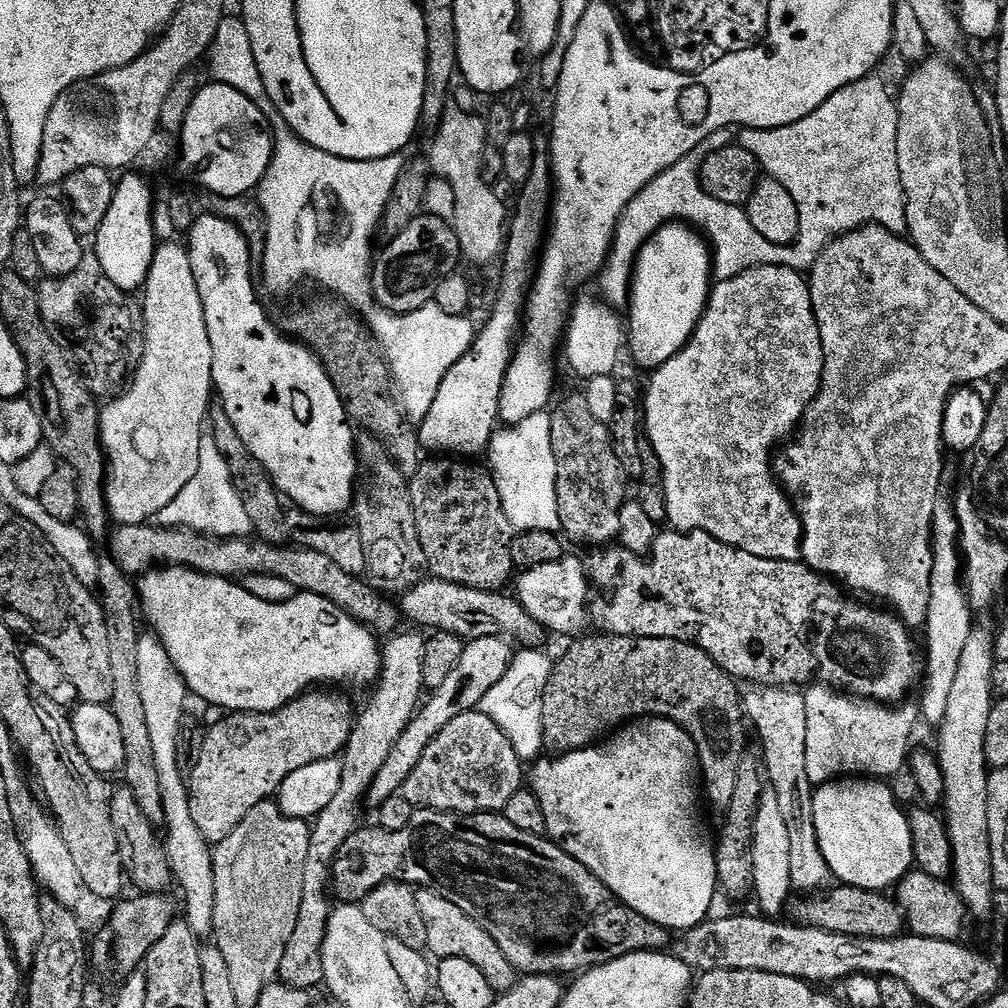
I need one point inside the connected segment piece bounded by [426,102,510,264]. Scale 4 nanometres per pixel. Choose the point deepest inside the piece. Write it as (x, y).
(479, 219)

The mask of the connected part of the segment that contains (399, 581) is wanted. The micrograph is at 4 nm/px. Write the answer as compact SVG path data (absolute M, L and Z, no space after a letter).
M364 434L357 439L358 483L354 493L354 527L362 534L366 550L367 575L384 583L388 594L403 594L429 575L426 550L418 538L409 477L394 462L382 441Z

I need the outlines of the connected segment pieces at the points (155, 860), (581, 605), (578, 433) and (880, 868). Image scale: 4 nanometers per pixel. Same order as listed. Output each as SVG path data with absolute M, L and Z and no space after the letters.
M120 786L120 789L113 791L110 796L108 805L112 821L114 822L114 830L116 837L120 843L120 857L124 863L124 870L129 881L132 880L137 884L139 891L144 894L164 894L169 891L168 887L173 887L172 867L168 861L168 853L165 845L156 837L157 829L146 818L146 814L142 814L142 806L138 806L138 798L134 798L134 794L127 786Z
M571 554L563 559L548 563L533 563L531 567L515 581L514 595L520 605L549 633L561 632L567 638L583 633L588 624L588 588L590 577L583 559Z
M583 394L568 396L558 404L550 412L550 442L556 463L556 497L563 535L576 544L611 545L620 535L622 506L630 496L629 474L618 462L609 425L594 418Z
M837 778L819 785L812 793L818 846L822 846L822 858L826 858L833 877L841 885L878 892L891 889L913 871L912 828L908 825L905 809L900 809L895 794L884 784L887 783L876 778Z

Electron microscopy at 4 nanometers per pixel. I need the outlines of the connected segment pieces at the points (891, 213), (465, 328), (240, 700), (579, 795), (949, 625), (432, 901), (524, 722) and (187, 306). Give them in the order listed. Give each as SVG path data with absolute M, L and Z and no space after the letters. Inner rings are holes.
M875 75L866 76L866 77L864 77L864 79L859 80L858 82L854 82L850 86L846 86L842 90L838 90L830 98L826 98L826 102L822 102L822 106L818 106L818 110L814 110L813 112L811 112L811 114L809 114L809 116L807 116L806 118L802 118L798 122L794 122L790 126L782 126L781 128L744 128L744 129L741 129L739 131L738 135L740 135L740 136L737 138L736 138L736 136L733 136L733 134L735 134L735 133L731 129L724 129L722 131L715 131L714 134L708 135L706 137L706 139L704 139L702 141L702 143L699 144L699 146L697 146L693 151L690 152L690 154L688 154L686 157L680 159L678 163L676 163L674 166L670 167L668 170L664 171L662 174L658 174L658 178L654 178L654 182L650 182L646 186L642 186L642 190L638 190L638 194L634 194L634 198L630 202L630 206L626 206L626 210L622 214L622 218L620 219L620 221L618 222L618 226L616 227L616 237L614 239L612 239L612 249L610 249L608 251L608 260L606 261L606 263L604 263L604 267L601 268L599 273L598 273L598 281L600 280L600 292L601 292L601 293L599 292L599 295L602 297L602 300L605 303L607 303L608 306L611 307L612 309L615 309L615 310L627 309L628 296L632 293L632 272L636 268L636 256L642 250L642 246L645 244L645 242L647 242L647 240L649 240L652 237L652 235L655 234L657 232L657 230L659 230L659 228L663 224L671 224L673 222L683 222L683 223L699 230L702 233L704 239L708 241L709 248L712 249L712 271L713 271L715 279L717 281L729 280L730 278L734 278L738 274L742 274L746 270L750 270L751 268L757 268L760 264L777 264L778 266L786 266L787 268L794 268L797 270L811 269L811 266L814 263L814 261L816 261L820 257L820 255L822 254L822 250L828 245L828 243L831 242L831 240L836 240L840 236L845 236L848 232L853 232L856 228L863 228L865 224L881 224L881 226L883 228L889 228L891 232L894 232L897 234L907 233L908 223L906 222L906 206L904 205L904 191L902 190L902 178L898 174L898 110L896 109L896 100L894 99L893 93L891 96L891 94L888 93L886 89L884 89L883 82L880 80L876 80L876 79L877 79L877 77ZM735 138L736 138L736 142L740 145L740 147L742 147L746 150L749 150L750 154L752 154L756 158L756 160L759 161L761 169L763 169L763 171L765 173L767 173L767 175L769 177L771 177L771 179L777 180L778 182L782 182L782 186L786 186L786 190L790 190L790 198L794 198L794 202L798 206L798 214L800 215L800 233L798 234L798 238L796 239L796 241L794 241L793 244L775 244L774 242L766 242L766 238L762 238L762 234L758 234L758 230L754 230L754 226L750 222L750 218L748 217L747 211L745 211L745 209L743 207L741 207L741 205L739 205L739 204L727 204L726 202L718 202L718 198L710 198L710 194L706 194L703 186L701 185L700 172L701 172L702 161L704 161L705 158L709 157L710 154L716 153L718 150L728 148L729 145L731 145L735 141Z
M226 18L222 26L218 26L218 34L206 57L207 64L212 71L211 79L215 83L234 86L234 90L242 90L242 94L246 94L250 102L260 107L274 133L272 161L258 185L258 193L260 192L258 203L262 206L268 223L268 237L262 263L273 290L280 296L288 296L296 288L295 280L313 280L314 283L329 288L332 291L329 293L333 297L339 298L352 309L353 313L359 314L368 331L371 332L379 351L389 363L389 371L395 386L394 392L400 401L400 407L410 421L419 424L433 405L438 387L441 386L442 378L449 372L450 366L456 365L472 347L476 328L467 317L446 314L434 302L413 312L388 312L376 303L376 298L372 295L373 261L370 256L368 260L368 243L375 238L376 232L378 236L388 199L404 169L405 157L397 154L377 160L347 160L338 158L334 154L326 154L301 140L289 128L280 111L274 106L274 102L269 100L266 94L262 74L258 74L258 62L254 62L254 46L250 46L250 34L246 34L243 19ZM312 204L320 204L324 212L336 212L341 208L344 211L345 222L352 224L348 228L348 233L345 236L320 236L320 228Z
M156 566L151 570L148 570L143 573L139 577L138 580L138 608L142 613L143 619L146 621L148 619L148 624L151 631L155 634L156 637L160 639L161 644L163 644L164 648L170 654L170 658L174 662L174 666L180 671L180 677L184 679L184 685L188 687L189 693L193 697L196 696L200 700L205 700L208 704L213 704L216 708L228 708L229 713L235 714L238 712L277 712L279 708L282 706L286 706L295 698L295 696L299 696L301 692L309 691L313 686L340 686L336 684L340 684L343 680L349 680L352 684L368 684L368 686L375 685L376 681L380 678L380 666L382 663L382 644L378 639L377 633L373 632L372 629L368 628L365 624L359 624L358 621L353 620L350 614L346 614L343 610L341 610L338 606L334 606L334 602L330 602L326 598L318 598L318 594L310 594L309 592L301 592L292 597L291 600L287 600L285 604L271 604L270 602L262 602L262 598L254 598L254 594L250 594L247 590L247 587L243 583L237 582L235 579L229 578L227 576L211 576L210 574L206 574L205 572L196 572L192 568L178 568L175 566Z
M641 718L623 725L615 734L609 735L607 739L595 746L582 748L579 752L556 754L548 758L552 760L544 759L537 759L531 765L530 787L533 794L538 798L538 802L542 802L542 811L546 813L547 835L552 843L557 844L563 852L570 854L578 862L582 862L582 866L589 868L623 904L630 906L630 910L642 914L642 918L669 930L677 930L676 928L687 930L703 924L708 919L712 899L718 895L716 850L713 837L708 837L708 828L704 825L704 816L700 813L700 800L702 804L700 759L690 734L686 734L686 730L682 730L682 726L678 726L669 720Z
M937 503L932 519L932 557L934 566L930 574L930 606L928 622L922 635L928 639L926 652L926 675L922 680L924 693L918 699L918 712L932 726L938 726L946 716L947 700L954 677L958 675L958 661L962 658L962 649L966 638L974 630L972 615L974 609L968 599L968 593L962 583L962 557L960 555L960 523L956 509L951 503Z
M422 888L416 892L418 898L418 911L422 914L422 923L426 925L426 942L428 943L427 951L433 957L440 960L446 958L466 958L466 962L474 962L478 970L482 970L482 978L490 982L493 993L503 994L509 992L518 979L516 967L498 950L498 942L466 914L466 910L458 910L450 898L442 898L442 894L432 891L430 888Z
M544 650L517 651L513 655L512 665L506 670L502 682L498 682L498 686L494 686L494 690L490 690L490 694L486 694L486 698L482 698L480 703L479 711L494 718L494 722L498 722L498 726L506 734L506 738L510 738L510 742L522 762L535 761L545 751L544 731L542 730L542 698L552 673L553 663L553 657L548 657Z
M161 243L157 247L152 259L152 265L148 271L148 283L142 289L142 307L144 309L144 353L140 359L140 365L132 373L127 387L111 402L105 403L100 414L100 444L104 447L104 458L106 461L104 497L108 503L108 515L117 525L147 524L155 521L159 517L160 512L166 510L166 506L170 506L170 502L174 502L174 498L178 498L178 494L182 494L182 490L186 490L186 486L190 486L194 474L198 474L200 447L206 438L206 421L209 419L209 405L214 399L210 334L206 330L206 314L202 310L202 298L198 294L198 282L194 282L194 270L190 266L188 250L183 243Z

